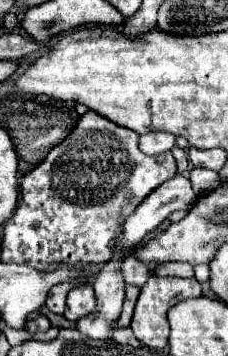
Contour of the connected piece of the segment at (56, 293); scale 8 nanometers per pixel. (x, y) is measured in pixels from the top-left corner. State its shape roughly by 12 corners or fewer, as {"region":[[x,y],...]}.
{"region":[[59,284],[51,288],[45,302],[55,314],[63,314],[65,296],[73,284]]}

